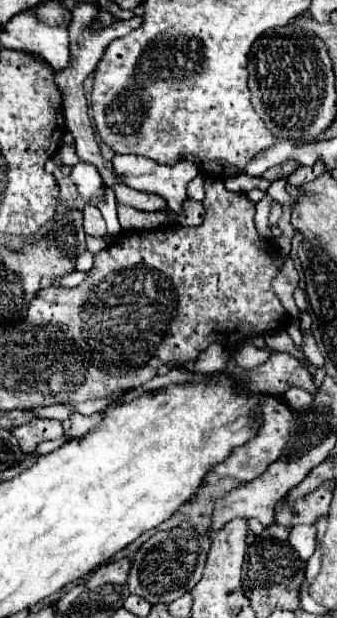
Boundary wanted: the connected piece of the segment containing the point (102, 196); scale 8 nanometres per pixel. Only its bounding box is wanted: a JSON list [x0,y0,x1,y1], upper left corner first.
[70,162,122,236]

